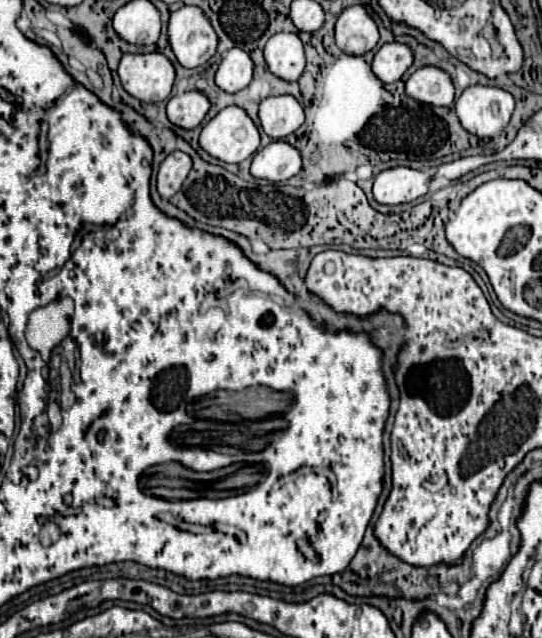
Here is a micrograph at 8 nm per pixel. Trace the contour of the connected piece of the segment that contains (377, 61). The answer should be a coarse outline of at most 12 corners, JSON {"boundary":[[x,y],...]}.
{"boundary":[[386,43],[374,55],[372,73],[394,83],[414,55],[406,45]]}

